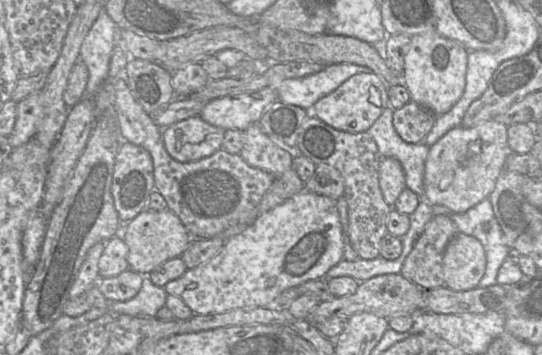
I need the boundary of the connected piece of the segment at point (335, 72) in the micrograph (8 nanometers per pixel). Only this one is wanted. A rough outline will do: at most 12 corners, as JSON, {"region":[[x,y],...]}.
{"region":[[325,65],[281,81],[282,103],[311,111],[318,100],[361,72]]}

